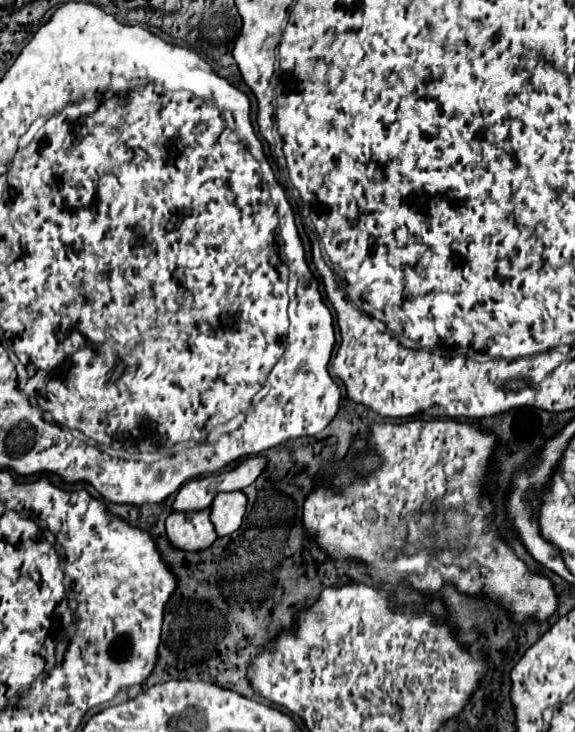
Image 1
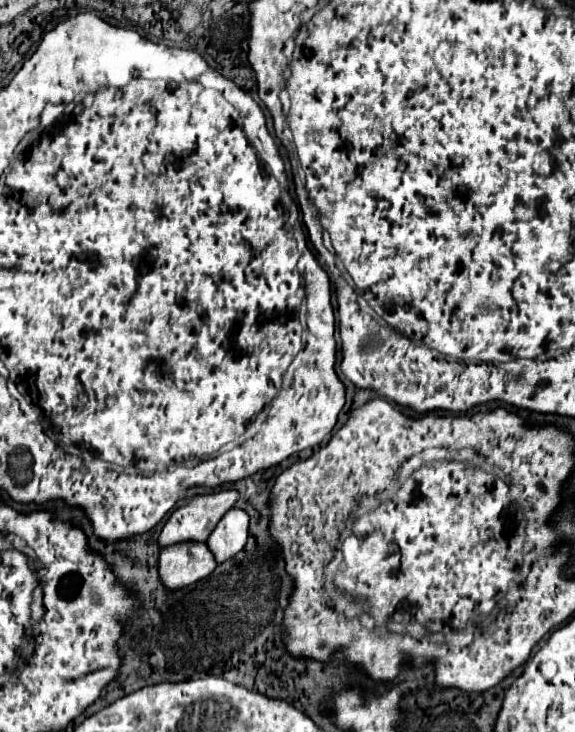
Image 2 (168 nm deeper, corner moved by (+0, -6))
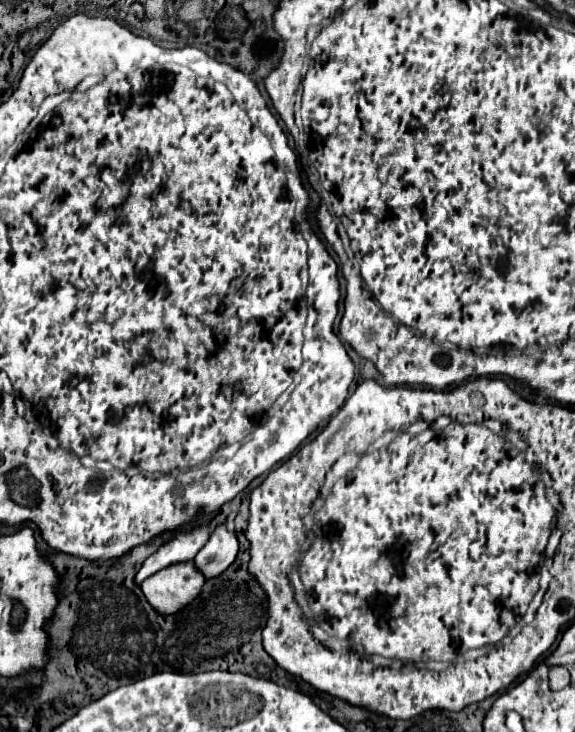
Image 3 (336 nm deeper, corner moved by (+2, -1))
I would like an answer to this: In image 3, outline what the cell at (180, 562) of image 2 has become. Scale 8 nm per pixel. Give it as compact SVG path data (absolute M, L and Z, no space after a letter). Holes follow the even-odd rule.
M187 561L185 565L171 565L169 569L161 569L161 573L147 577L141 583L141 589L159 613L177 613L199 595L203 583L205 577L201 577L201 571L193 561Z

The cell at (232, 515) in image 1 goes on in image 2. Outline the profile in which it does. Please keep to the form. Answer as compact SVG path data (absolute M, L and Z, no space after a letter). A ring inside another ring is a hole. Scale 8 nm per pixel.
M231 508L221 518L217 530L207 540L207 548L213 552L217 564L233 558L237 552L245 548L247 526L249 526L249 516L239 508Z

